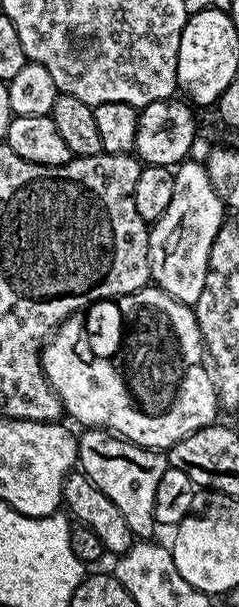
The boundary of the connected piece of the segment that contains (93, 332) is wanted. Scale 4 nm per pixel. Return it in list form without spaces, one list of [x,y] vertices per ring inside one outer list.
[[[153,284],[145,286],[142,290],[125,294],[116,300],[97,302],[82,313],[72,314],[62,326],[58,326],[53,331],[51,337],[46,341],[41,352],[41,366],[45,370],[51,388],[59,396],[66,415],[70,414],[75,421],[82,422],[80,424],[82,427],[107,430],[111,434],[116,434],[119,438],[126,438],[128,442],[133,442],[136,446],[146,446],[149,450],[167,452],[191,432],[195,432],[204,426],[212,426],[218,421],[217,384],[210,367],[207,365],[205,341],[197,323],[194,307],[185,306],[167,292],[158,290],[156,285]]]

